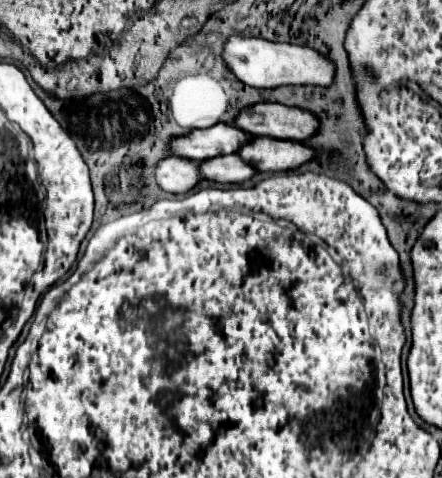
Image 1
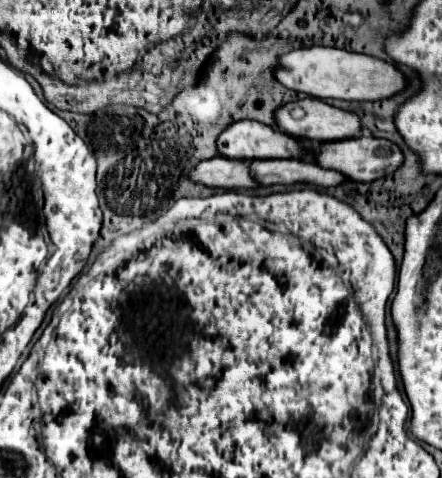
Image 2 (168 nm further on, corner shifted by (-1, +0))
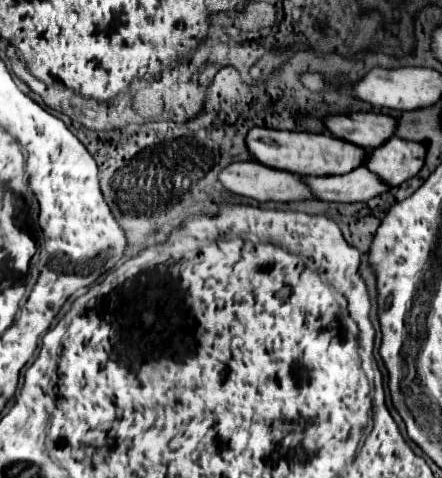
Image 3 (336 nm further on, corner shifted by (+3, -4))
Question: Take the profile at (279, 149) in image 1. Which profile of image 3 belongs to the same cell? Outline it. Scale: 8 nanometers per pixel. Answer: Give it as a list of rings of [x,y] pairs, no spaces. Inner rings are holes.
[[[394,136],[380,148],[372,150],[366,168],[378,174],[388,186],[400,186],[402,182],[414,178],[420,172],[424,160],[426,148],[422,144]]]

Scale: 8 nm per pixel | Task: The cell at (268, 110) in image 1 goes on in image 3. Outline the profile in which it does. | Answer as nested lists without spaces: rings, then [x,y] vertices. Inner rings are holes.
[[[356,112],[348,116],[330,116],[326,120],[326,126],[332,136],[344,138],[356,146],[372,150],[394,136],[398,122],[388,114]]]

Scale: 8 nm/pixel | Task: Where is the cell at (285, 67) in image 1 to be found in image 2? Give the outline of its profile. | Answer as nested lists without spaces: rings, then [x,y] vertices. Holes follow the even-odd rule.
[[[312,46],[296,48],[282,54],[276,60],[274,78],[296,92],[304,92],[314,98],[340,98],[340,100],[380,100],[396,94],[404,88],[404,76],[394,64],[382,62],[378,58],[356,54],[340,48]]]

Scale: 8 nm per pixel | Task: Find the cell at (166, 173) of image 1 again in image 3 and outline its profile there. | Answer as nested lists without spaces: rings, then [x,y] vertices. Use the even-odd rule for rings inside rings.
[[[236,162],[220,172],[220,182],[226,190],[238,194],[238,196],[248,196],[258,202],[300,202],[300,200],[318,200],[310,188],[300,182],[300,178],[292,172],[286,170],[274,170],[268,166],[262,166],[260,162]]]

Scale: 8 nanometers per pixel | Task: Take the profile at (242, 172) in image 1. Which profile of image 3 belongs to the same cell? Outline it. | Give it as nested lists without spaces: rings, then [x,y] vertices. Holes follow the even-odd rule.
[[[364,166],[344,174],[344,176],[322,176],[322,178],[302,178],[310,190],[320,198],[320,200],[330,200],[330,202],[368,202],[370,198],[380,196],[382,192],[388,190],[380,178],[364,170]]]

